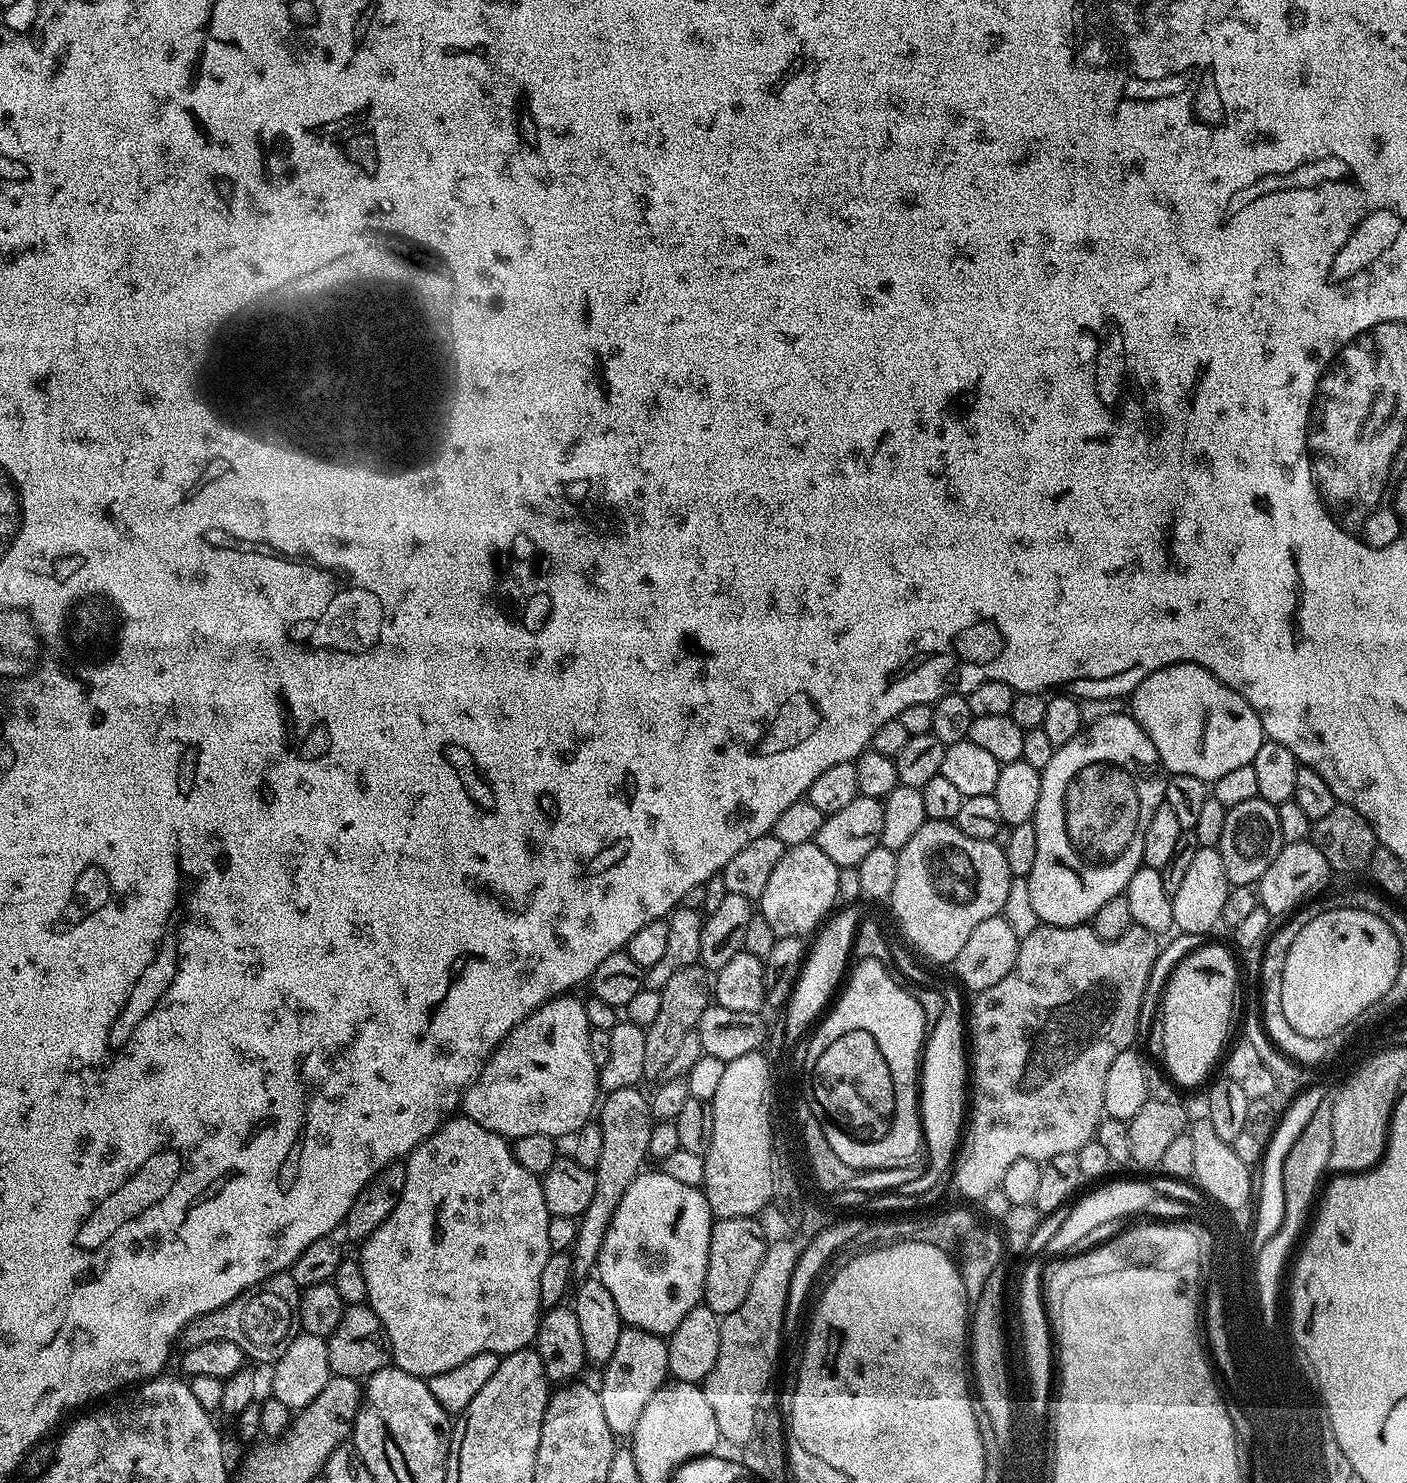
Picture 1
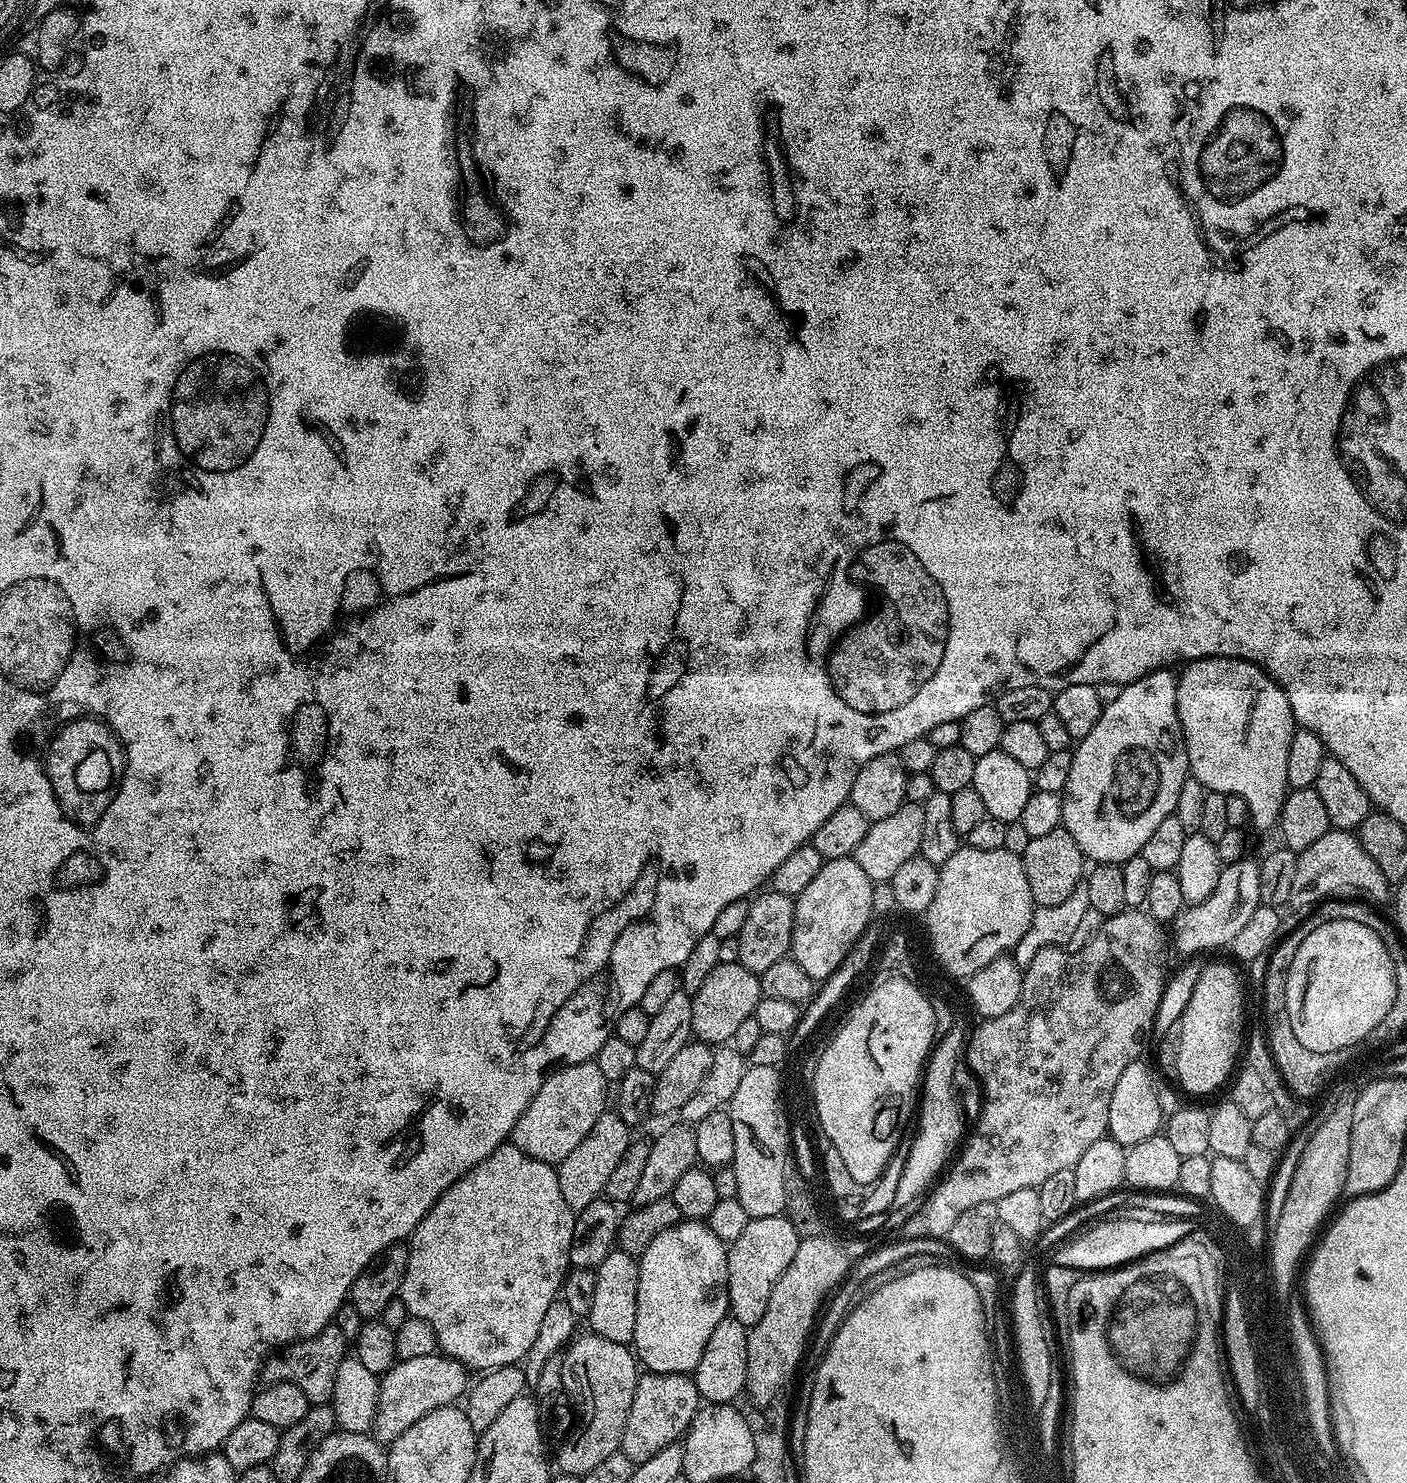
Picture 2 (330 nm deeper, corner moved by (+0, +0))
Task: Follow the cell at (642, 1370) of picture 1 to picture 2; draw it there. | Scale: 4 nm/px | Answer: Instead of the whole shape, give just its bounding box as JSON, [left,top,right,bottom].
[620,1371,701,1462]

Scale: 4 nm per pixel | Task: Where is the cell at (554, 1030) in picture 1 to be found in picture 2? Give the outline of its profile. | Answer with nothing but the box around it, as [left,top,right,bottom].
[510,1062,610,1166]

